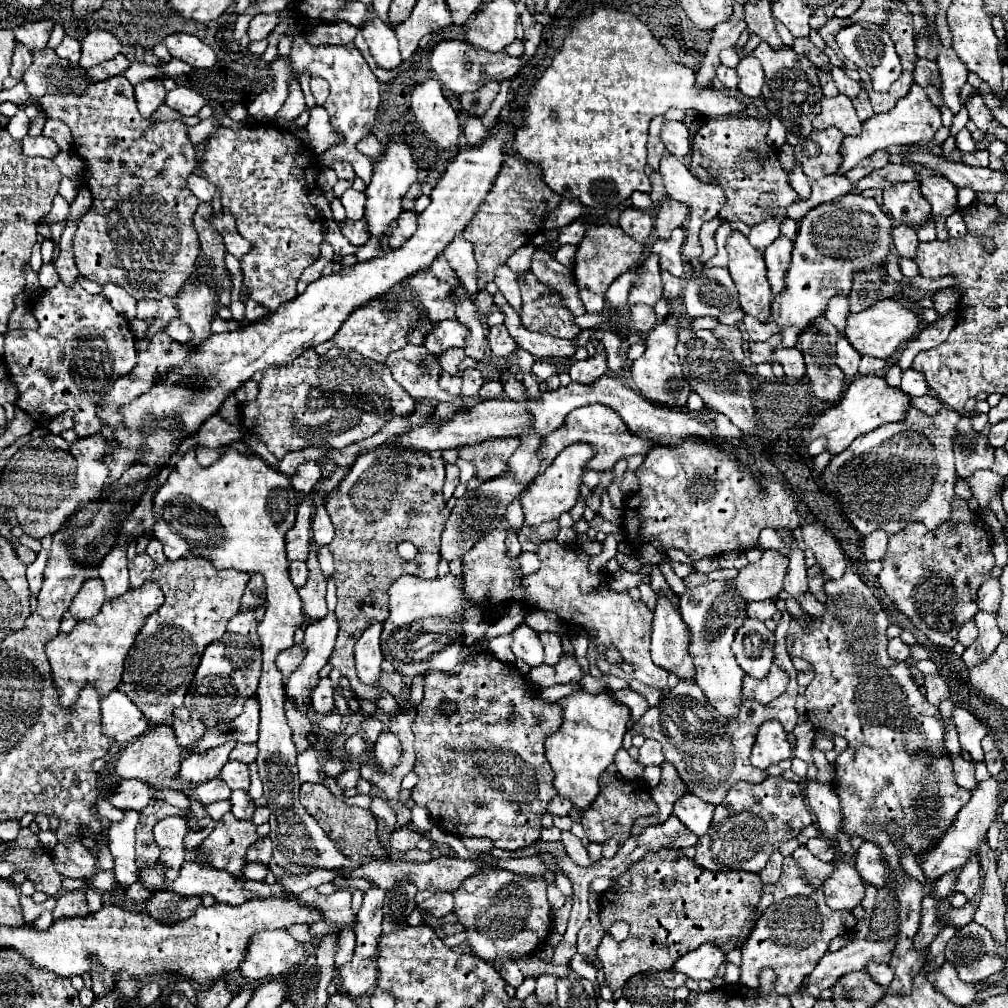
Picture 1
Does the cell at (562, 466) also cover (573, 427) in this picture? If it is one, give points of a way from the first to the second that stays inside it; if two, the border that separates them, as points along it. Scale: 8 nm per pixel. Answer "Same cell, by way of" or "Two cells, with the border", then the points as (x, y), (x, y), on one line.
Two cells, with the border (552, 462), (570, 444), (583, 442), (592, 446), (595, 450), (594, 456), (590, 458), (585, 467), (585, 471)

